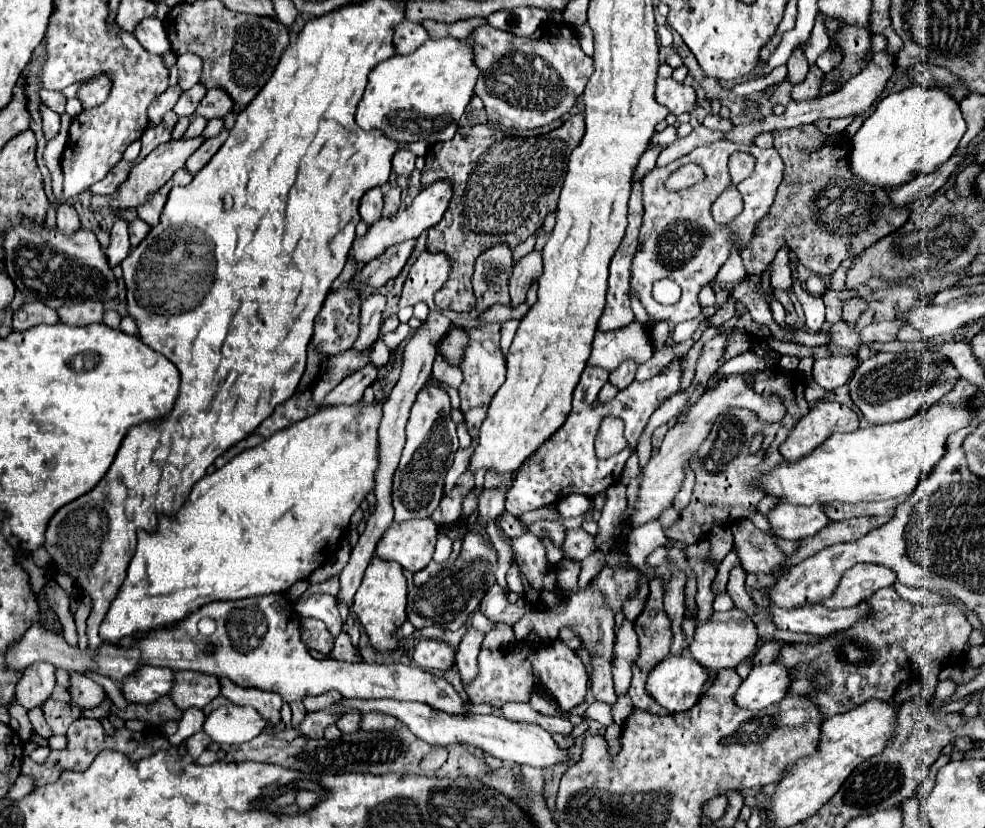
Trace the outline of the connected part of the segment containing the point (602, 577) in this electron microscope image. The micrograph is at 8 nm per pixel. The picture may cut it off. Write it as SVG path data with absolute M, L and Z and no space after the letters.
M608 566L602 568L602 572L594 578L594 586L606 596L608 606L612 612L622 610L622 602L632 596L638 588L638 570L610 570Z

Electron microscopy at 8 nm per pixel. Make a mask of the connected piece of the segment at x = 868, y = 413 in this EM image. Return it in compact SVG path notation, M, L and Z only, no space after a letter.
M926 348L916 352L878 352L854 370L850 378L850 398L870 424L890 424L930 408L946 396L960 378L946 356Z

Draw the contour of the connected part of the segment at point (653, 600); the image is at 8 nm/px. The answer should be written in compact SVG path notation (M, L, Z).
M649 587L649 589L646 606L634 622L634 630L638 634L638 646L640 646L638 666L646 674L658 662L662 662L662 658L670 654L670 644L672 644L670 620L663 607L663 587Z

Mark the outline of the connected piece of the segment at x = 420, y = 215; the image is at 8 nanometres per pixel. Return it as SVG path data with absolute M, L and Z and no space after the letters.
M440 180L440 182L434 182L432 186L428 186L426 190L422 190L410 208L406 208L406 212L396 212L392 216L384 216L380 218L378 222L374 222L368 232L362 236L362 238L356 238L354 244L352 244L352 250L350 250L350 258L354 262L358 262L360 266L364 266L366 262L382 256L390 246L394 244L400 244L400 242L406 242L406 240L412 240L412 238L418 238L424 230L436 226L444 214L444 210L448 208L448 202L452 198L452 188L446 180Z

